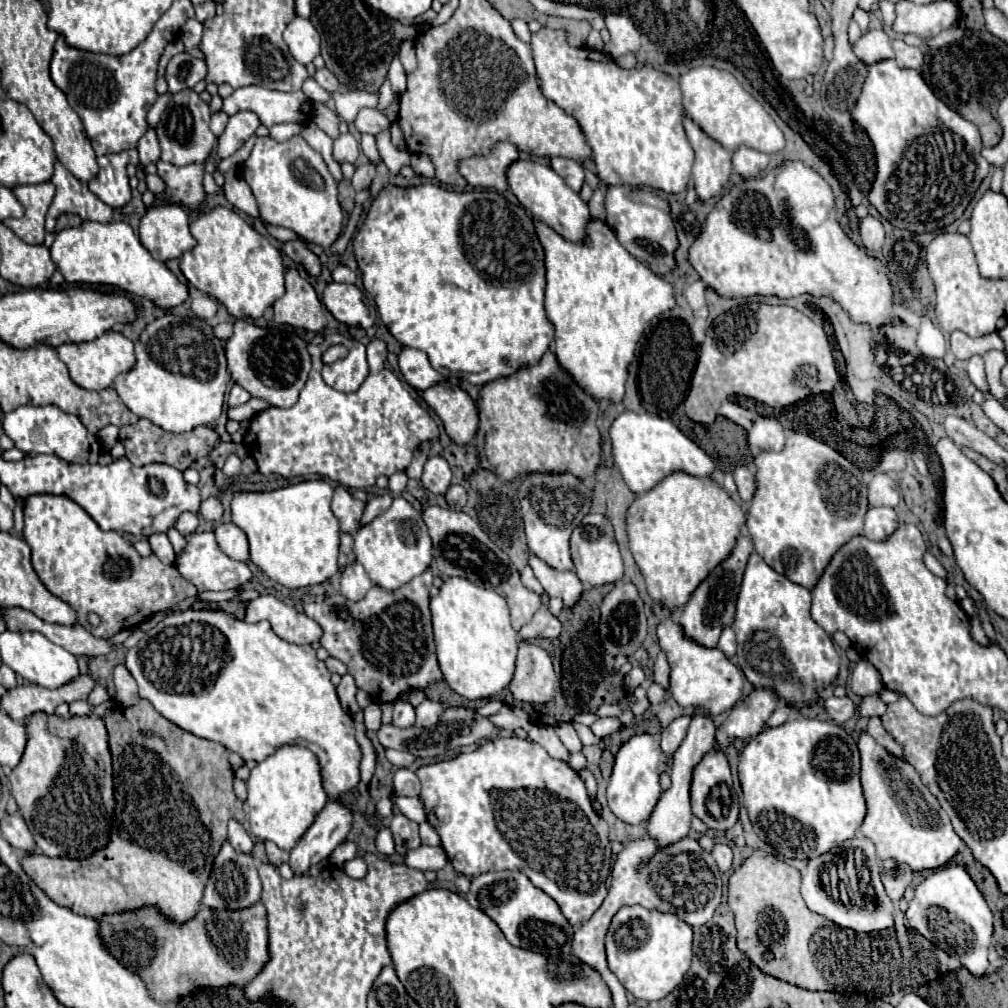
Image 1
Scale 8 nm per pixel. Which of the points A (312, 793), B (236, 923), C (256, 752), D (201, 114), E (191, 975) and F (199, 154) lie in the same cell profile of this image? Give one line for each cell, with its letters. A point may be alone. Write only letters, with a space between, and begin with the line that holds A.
A
B E
C
D F

